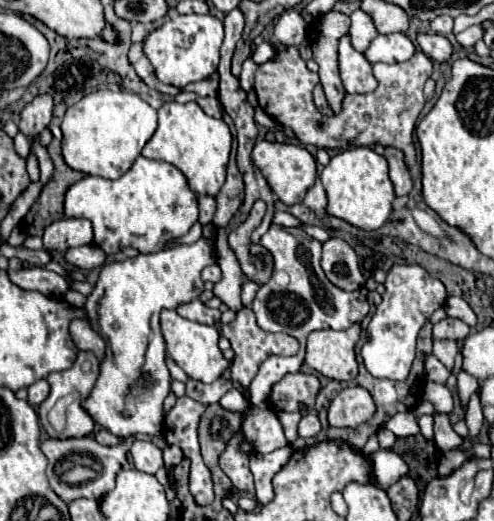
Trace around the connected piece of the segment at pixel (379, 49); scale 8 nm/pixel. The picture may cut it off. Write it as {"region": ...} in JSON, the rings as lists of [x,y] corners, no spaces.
{"region":[[[389,33],[377,35],[365,51],[365,57],[369,63],[399,63],[411,59],[413,53],[415,45],[405,33]]]}

